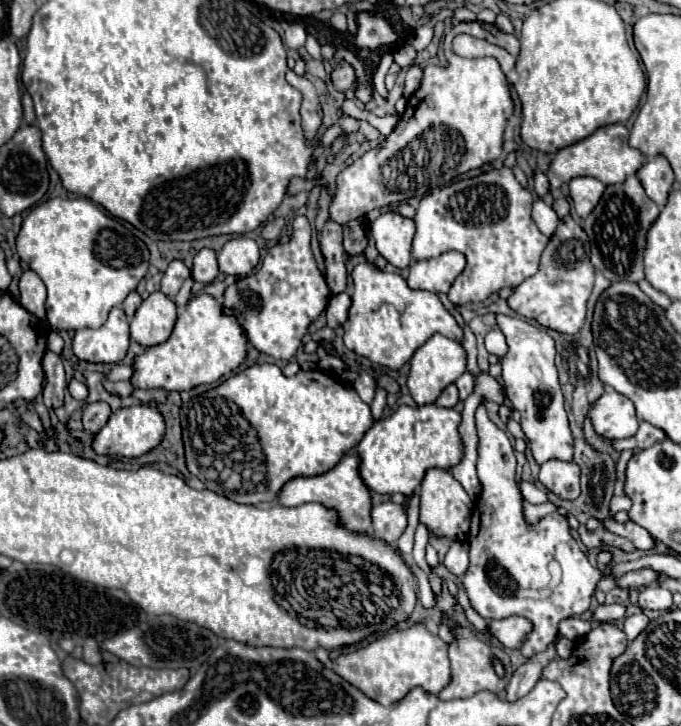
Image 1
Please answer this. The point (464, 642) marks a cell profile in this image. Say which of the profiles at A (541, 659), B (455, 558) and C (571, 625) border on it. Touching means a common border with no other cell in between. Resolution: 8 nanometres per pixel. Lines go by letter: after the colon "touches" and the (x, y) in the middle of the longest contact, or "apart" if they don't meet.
A: touches (509, 678)
B: apart
C: apart

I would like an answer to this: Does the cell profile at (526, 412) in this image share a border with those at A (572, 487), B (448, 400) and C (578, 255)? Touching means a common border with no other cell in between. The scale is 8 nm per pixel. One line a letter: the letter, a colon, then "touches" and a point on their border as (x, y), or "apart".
A: touches (556, 458)
B: apart
C: touches (530, 320)

